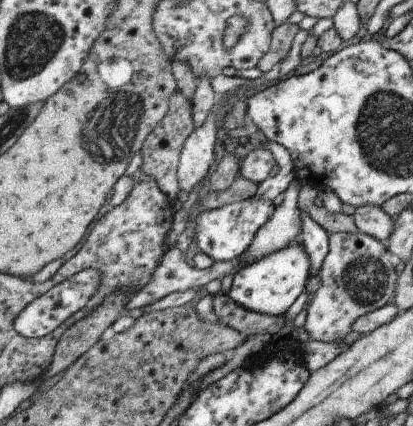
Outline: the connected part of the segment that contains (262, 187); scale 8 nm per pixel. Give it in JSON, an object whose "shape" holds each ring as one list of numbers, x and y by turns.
{"shape":[[272,140,264,143,264,147,272,151,278,165,278,172,273,177,268,176,257,184,255,194,251,197,252,201,258,201,258,199,272,201,276,195,284,192,290,180,294,179,291,154,282,145]]}

